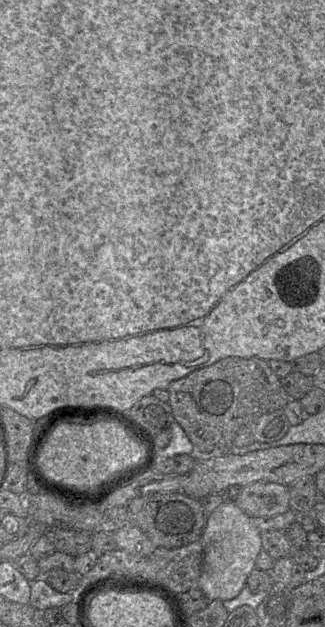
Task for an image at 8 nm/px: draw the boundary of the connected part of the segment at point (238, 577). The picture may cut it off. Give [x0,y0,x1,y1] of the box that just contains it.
[199,501,262,601]

